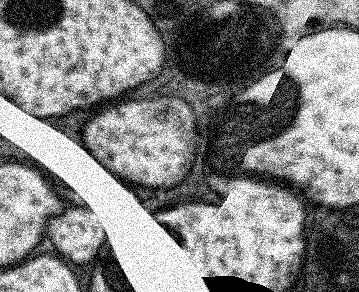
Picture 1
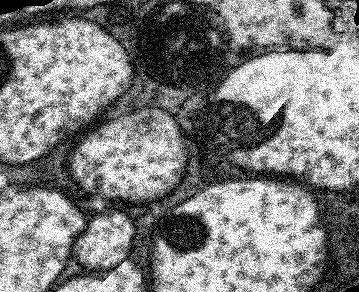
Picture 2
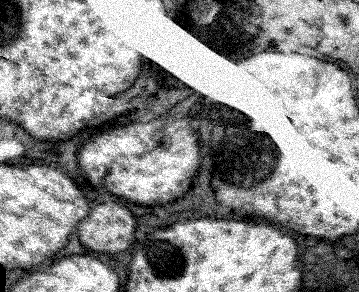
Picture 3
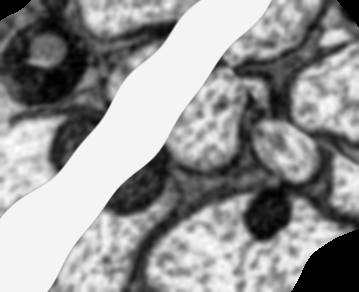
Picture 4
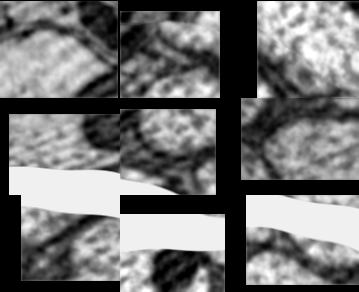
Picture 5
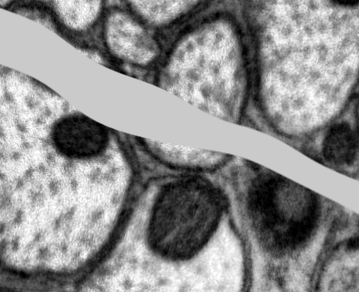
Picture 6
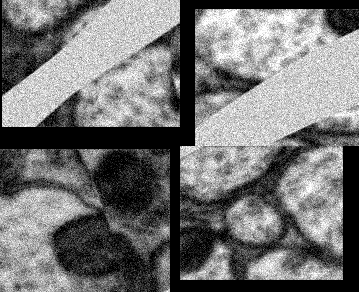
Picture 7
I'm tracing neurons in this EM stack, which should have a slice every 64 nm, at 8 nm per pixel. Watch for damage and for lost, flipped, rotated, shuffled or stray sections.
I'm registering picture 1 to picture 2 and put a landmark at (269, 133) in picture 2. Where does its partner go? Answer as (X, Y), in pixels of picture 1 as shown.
(274, 131)

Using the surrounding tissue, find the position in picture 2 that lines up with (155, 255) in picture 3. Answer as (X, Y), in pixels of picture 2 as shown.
(177, 233)

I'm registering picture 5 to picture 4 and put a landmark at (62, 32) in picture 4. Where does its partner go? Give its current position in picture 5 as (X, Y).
(173, 15)

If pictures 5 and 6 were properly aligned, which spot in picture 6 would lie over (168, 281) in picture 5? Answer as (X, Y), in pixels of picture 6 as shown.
(65, 141)

